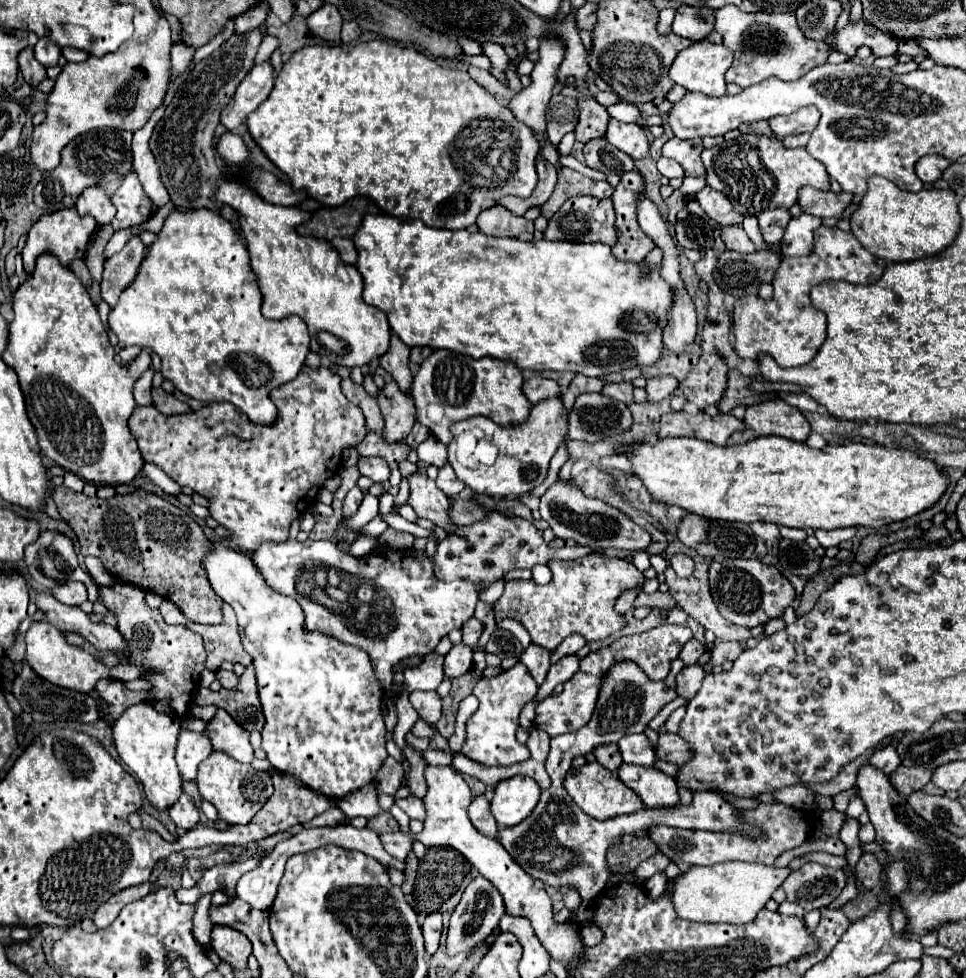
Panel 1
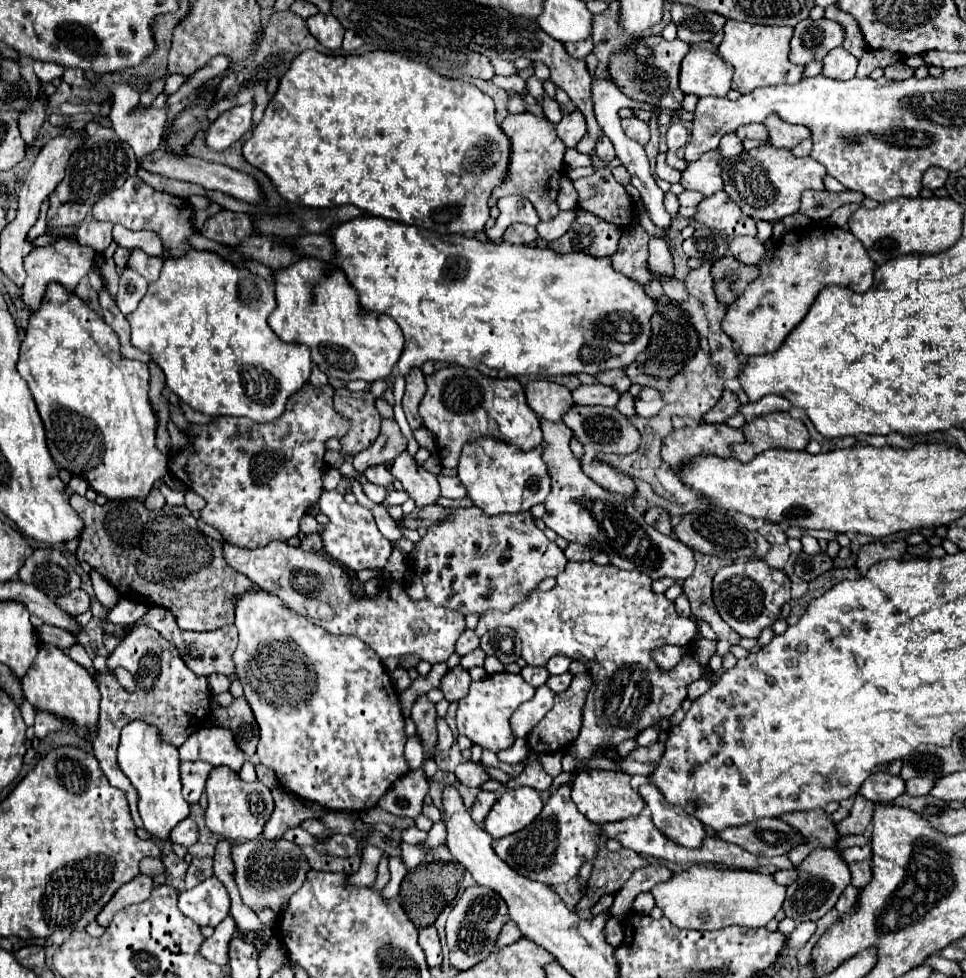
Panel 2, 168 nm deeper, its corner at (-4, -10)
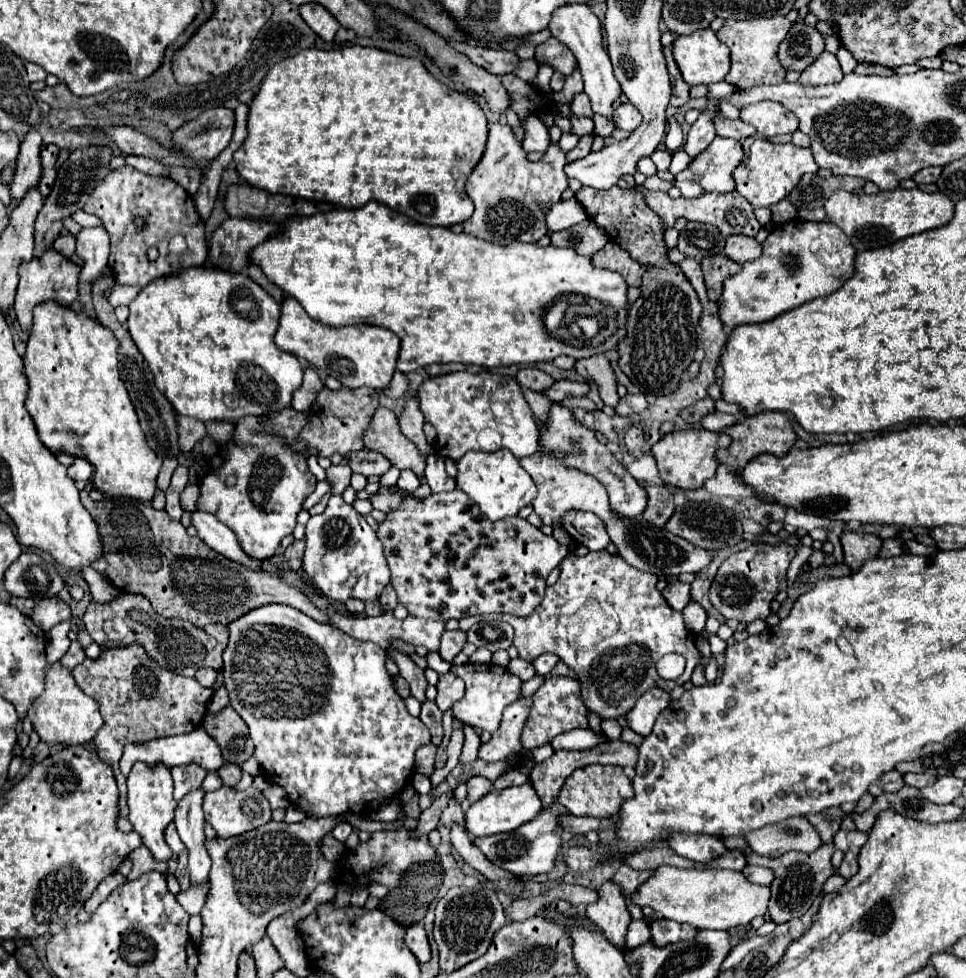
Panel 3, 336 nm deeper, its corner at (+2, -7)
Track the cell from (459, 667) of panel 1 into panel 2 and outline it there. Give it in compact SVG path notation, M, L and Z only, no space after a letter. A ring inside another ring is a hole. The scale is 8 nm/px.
M456 666L454 670L448 670L444 674L440 690L444 692L444 698L448 702L458 702L468 694L468 686L470 686L468 670L464 670L462 666Z

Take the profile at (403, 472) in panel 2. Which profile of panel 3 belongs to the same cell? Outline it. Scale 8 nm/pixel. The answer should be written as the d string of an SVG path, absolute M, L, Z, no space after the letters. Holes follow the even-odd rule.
M378 407L374 413L374 419L370 423L370 429L364 433L364 445L370 451L378 451L384 455L392 467L400 471L414 471L418 479L424 477L424 467L426 467L426 457L410 443L398 425L398 417L386 409Z

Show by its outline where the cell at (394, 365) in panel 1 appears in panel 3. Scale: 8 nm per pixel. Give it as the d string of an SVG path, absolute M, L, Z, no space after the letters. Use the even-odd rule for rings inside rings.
M412 397L404 405L404 411L400 415L400 427L402 427L402 433L420 449L420 453L428 455L430 445L426 443L426 437L422 433L422 425L424 425L424 415L420 411L418 397Z

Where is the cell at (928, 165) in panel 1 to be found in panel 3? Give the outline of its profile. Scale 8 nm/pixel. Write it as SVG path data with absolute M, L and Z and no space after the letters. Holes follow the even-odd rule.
M926 167L926 169L918 171L912 179L914 179L918 185L922 185L922 183L936 183L938 177L940 177L940 173L942 173L940 167Z

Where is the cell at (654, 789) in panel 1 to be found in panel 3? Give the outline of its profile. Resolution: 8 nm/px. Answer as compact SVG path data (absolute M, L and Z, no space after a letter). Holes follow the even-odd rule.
M670 835L668 847L696 863L706 863L726 851L724 843L712 835Z

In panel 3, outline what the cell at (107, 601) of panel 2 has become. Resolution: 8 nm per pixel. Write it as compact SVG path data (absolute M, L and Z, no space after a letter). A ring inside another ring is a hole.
M118 593L112 601L106 601L106 603L92 601L88 605L86 613L84 613L84 625L86 625L86 631L90 633L90 637L98 645L102 645L102 647L122 647L122 645L130 645L134 641L142 643L146 647L148 655L154 657L160 663L160 667L166 667L168 671L184 675L184 677L192 677L202 667L212 667L212 669L220 671L222 669L222 653L226 649L228 633L230 633L226 625L218 625L218 623L212 623L212 625L206 625L206 627L200 629L200 627L194 627L188 621L166 619L150 607L150 601L144 595L136 595L136 593Z

